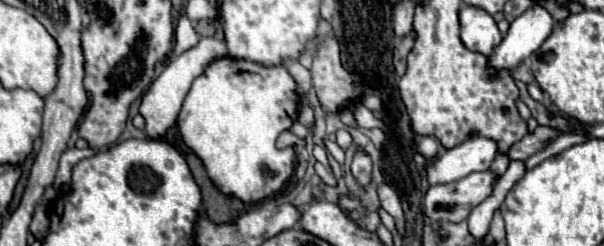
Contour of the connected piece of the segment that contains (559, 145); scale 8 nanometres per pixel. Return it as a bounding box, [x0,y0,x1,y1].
[525,133,588,171]

